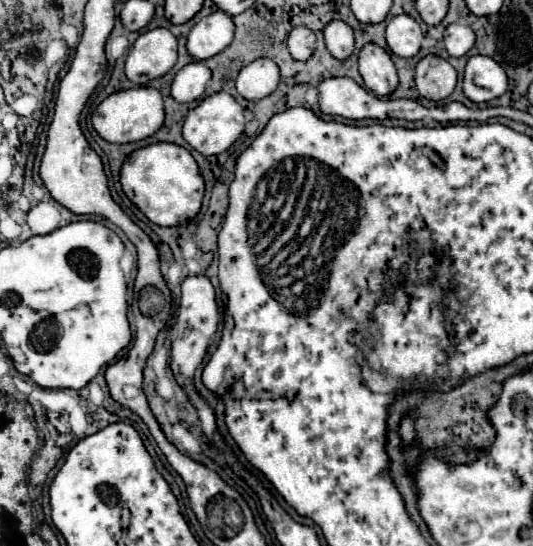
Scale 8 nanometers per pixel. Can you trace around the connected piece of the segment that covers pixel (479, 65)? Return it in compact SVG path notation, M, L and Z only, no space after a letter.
M473 55L465 65L463 93L473 103L491 101L507 91L507 75L503 67L487 55Z

